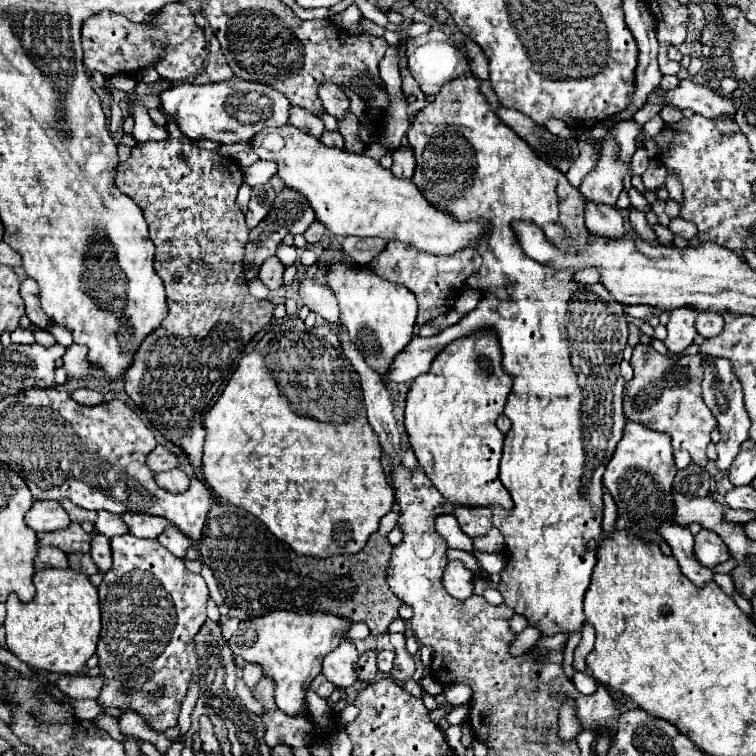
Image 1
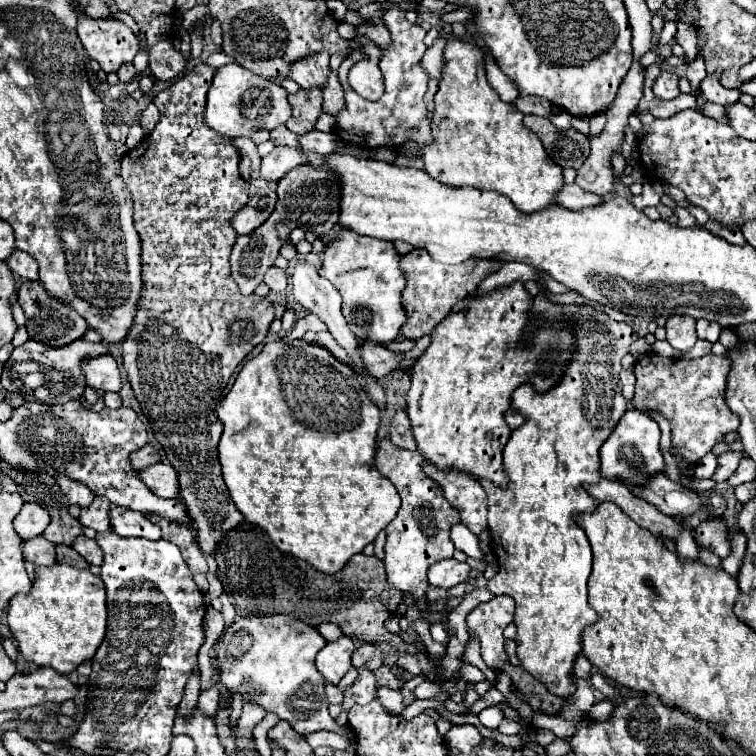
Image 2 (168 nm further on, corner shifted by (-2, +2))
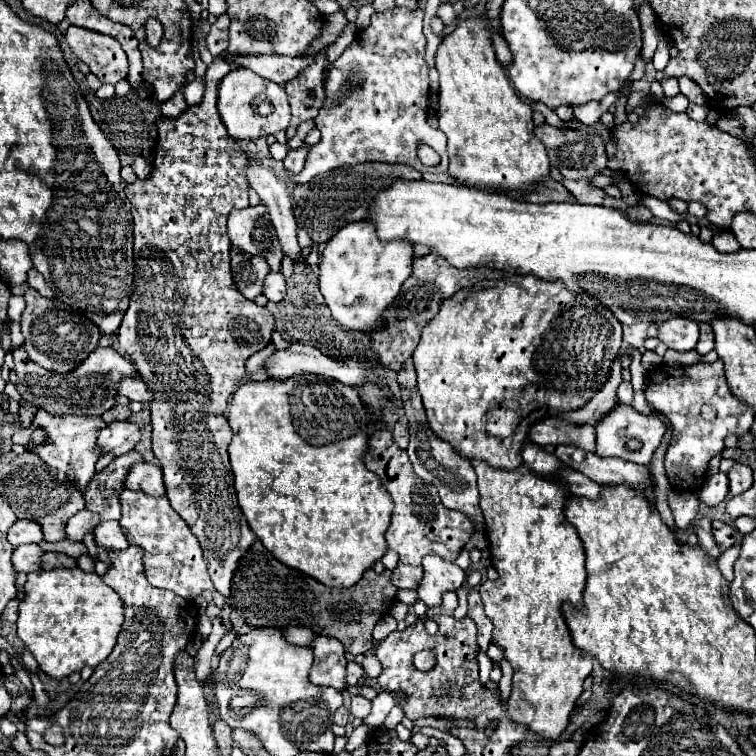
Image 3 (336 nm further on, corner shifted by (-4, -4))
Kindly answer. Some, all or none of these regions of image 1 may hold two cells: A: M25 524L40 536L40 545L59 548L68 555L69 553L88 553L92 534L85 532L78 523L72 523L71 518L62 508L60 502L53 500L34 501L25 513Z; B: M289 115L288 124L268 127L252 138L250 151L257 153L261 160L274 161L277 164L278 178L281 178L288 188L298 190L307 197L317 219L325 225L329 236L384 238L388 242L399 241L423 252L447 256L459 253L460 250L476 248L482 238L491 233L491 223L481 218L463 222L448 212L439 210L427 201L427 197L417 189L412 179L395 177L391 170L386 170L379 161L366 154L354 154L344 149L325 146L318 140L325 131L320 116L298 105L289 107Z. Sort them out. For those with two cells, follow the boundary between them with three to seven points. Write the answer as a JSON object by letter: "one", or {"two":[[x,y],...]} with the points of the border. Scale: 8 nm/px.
{"A":{"two":[[72,523],[67,527],[44,532],[40,536]]},"B":{"two":[[288,124],[290,123],[317,138]]}}

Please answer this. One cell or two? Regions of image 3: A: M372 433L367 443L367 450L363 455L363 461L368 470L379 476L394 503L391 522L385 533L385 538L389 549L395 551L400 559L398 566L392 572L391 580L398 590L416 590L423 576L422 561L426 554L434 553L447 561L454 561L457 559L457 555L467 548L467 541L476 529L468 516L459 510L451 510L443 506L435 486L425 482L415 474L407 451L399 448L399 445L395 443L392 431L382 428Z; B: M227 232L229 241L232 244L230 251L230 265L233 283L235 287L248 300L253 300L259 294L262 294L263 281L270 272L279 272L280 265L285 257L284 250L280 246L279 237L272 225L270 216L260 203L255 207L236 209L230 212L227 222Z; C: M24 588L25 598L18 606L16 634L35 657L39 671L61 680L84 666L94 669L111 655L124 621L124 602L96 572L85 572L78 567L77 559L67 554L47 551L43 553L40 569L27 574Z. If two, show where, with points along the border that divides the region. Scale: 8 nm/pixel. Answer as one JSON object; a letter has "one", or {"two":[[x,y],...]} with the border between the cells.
{"A":"one","B":{"two":[[232,246],[234,245],[246,253],[259,254],[265,260],[270,271]]},"C":{"two":[[77,567],[58,567],[40,569]]}}

